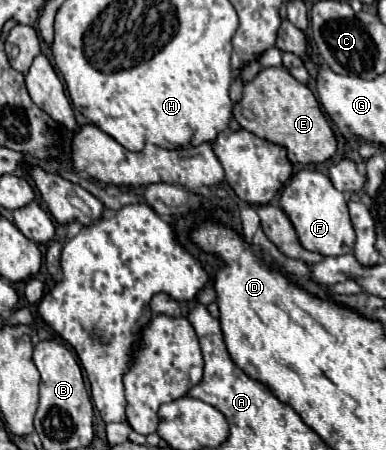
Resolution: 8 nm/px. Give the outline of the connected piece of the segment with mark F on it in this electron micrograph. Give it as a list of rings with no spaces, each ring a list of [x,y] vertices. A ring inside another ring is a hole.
[[[310,169],[298,171],[282,189],[280,207],[292,221],[304,249],[322,253],[324,257],[338,257],[352,253],[354,229],[350,225],[346,199],[332,185],[330,177],[324,175],[322,171],[310,171]]]

